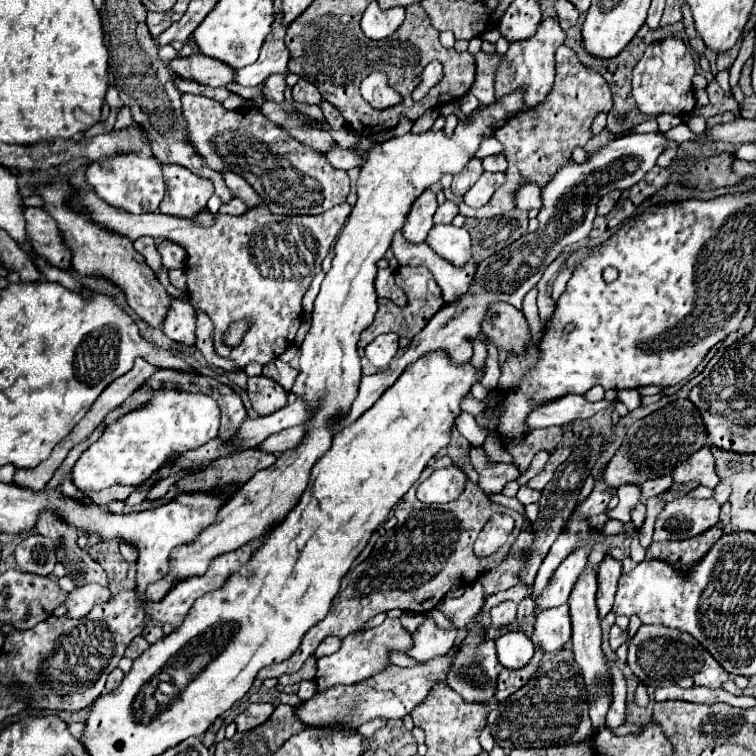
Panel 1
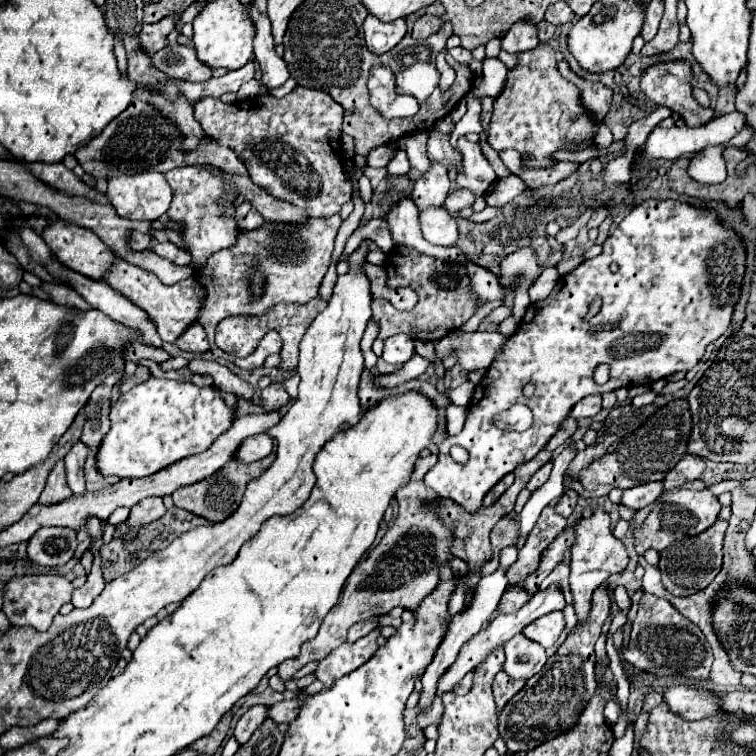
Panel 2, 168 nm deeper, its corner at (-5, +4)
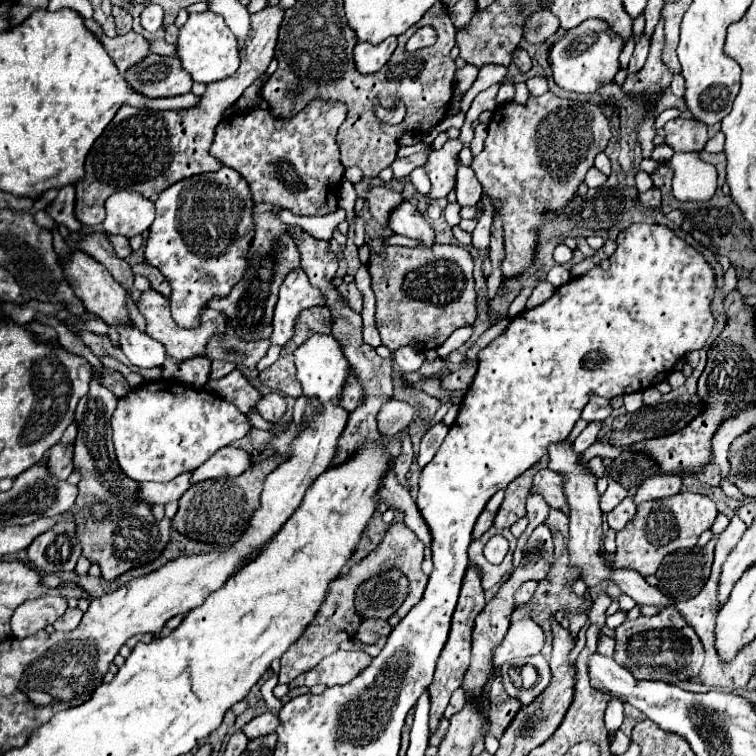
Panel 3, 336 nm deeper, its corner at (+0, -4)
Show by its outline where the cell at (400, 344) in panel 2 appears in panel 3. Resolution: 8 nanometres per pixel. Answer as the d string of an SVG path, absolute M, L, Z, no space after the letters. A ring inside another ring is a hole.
M399 348L395 354L395 364L403 370L403 372L417 372L425 360L423 352L415 350L415 348Z

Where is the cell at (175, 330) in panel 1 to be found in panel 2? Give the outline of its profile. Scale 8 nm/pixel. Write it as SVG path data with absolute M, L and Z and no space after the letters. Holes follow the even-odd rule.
M192 322L182 332L182 336L176 340L176 344L178 344L180 350L188 350L188 352L194 352L194 354L202 354L202 352L208 350L206 332L204 332L204 328L198 322Z

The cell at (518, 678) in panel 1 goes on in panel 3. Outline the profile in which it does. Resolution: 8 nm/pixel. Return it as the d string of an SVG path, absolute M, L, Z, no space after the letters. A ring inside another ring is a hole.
M499 674L491 680L491 690L489 690L489 700L491 700L491 710L489 710L489 732L495 738L501 738L503 732L507 730L507 726L511 724L511 720L515 718L515 714L519 712L521 704L511 700L507 696L507 692L503 690L503 682Z

